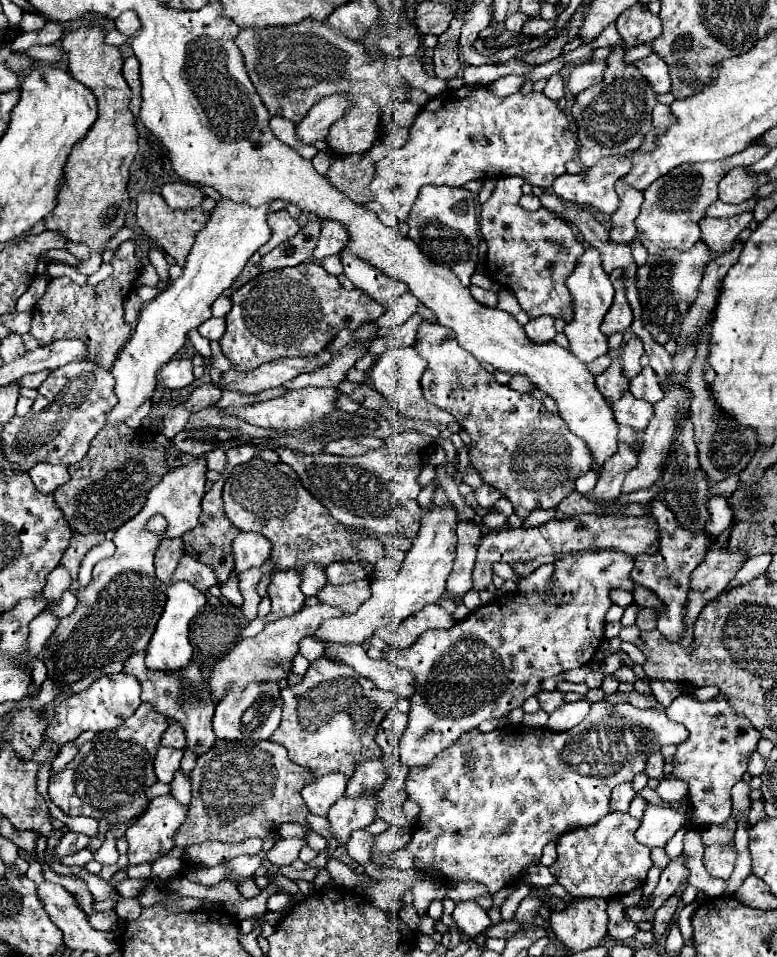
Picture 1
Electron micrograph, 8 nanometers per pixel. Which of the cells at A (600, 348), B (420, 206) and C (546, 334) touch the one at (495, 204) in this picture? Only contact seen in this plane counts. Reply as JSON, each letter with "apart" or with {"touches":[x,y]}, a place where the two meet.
{"A":{"touches":[567,287]},"B":{"touches":[479,228]},"C":{"touches":[544,314]}}

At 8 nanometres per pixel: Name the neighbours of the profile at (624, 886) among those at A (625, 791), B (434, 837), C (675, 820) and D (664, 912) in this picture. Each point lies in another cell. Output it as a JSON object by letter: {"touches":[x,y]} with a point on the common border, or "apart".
{"A":{"touches":[619,811]},"B":{"touches":[583,826]},"C":{"touches":[638,840]},"D":"apart"}

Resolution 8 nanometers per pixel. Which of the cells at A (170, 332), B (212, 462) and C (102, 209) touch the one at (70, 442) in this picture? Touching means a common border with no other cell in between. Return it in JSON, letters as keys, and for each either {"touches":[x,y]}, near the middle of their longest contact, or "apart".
{"A":{"touches":[115,394]},"B":"apart","C":"apart"}

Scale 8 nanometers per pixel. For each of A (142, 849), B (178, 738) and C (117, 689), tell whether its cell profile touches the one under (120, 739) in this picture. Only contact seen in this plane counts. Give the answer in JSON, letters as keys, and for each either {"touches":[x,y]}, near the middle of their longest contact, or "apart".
{"A":{"touches":[143,811]},"B":{"touches":[163,733]},"C":{"touches":[123,723]}}

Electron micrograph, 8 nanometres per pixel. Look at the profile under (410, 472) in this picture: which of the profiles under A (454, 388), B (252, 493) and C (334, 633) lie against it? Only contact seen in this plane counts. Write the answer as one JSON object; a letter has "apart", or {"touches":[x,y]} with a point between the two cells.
{"A":"apart","B":{"touches":[314,496]},"C":{"touches":[419,527]}}

